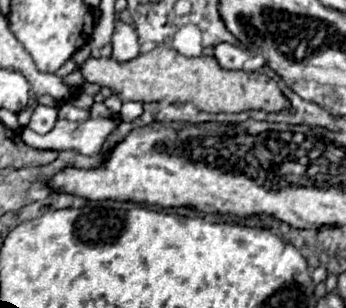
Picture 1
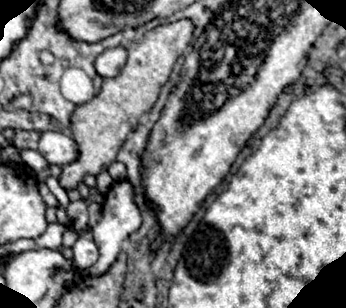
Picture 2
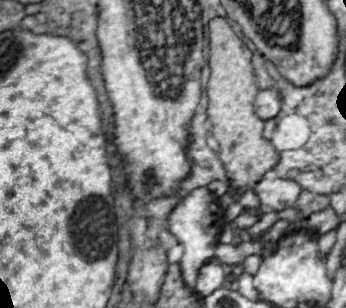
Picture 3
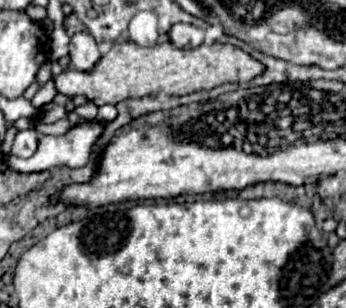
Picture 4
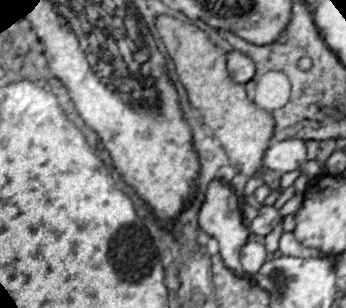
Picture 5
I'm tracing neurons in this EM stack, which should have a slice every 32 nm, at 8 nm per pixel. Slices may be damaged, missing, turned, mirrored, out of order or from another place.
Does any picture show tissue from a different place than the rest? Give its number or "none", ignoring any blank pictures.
none

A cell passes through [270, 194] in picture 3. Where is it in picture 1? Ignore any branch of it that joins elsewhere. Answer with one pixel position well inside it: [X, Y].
[125, 45]

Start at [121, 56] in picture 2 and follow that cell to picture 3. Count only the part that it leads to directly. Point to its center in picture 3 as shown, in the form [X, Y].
[267, 105]

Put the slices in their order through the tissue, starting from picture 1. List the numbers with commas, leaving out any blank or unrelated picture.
1, 4, 2, 5, 3

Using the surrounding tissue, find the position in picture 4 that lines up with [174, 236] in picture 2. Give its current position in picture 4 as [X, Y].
[97, 200]

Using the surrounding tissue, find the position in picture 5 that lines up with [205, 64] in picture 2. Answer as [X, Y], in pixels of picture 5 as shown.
[145, 62]

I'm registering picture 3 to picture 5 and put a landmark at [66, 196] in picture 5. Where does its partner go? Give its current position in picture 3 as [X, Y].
[56, 147]

